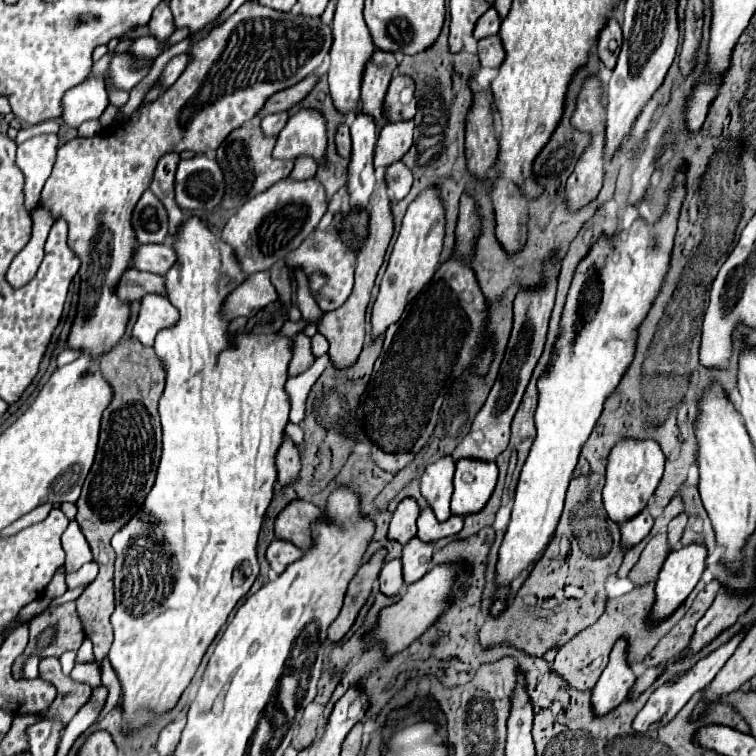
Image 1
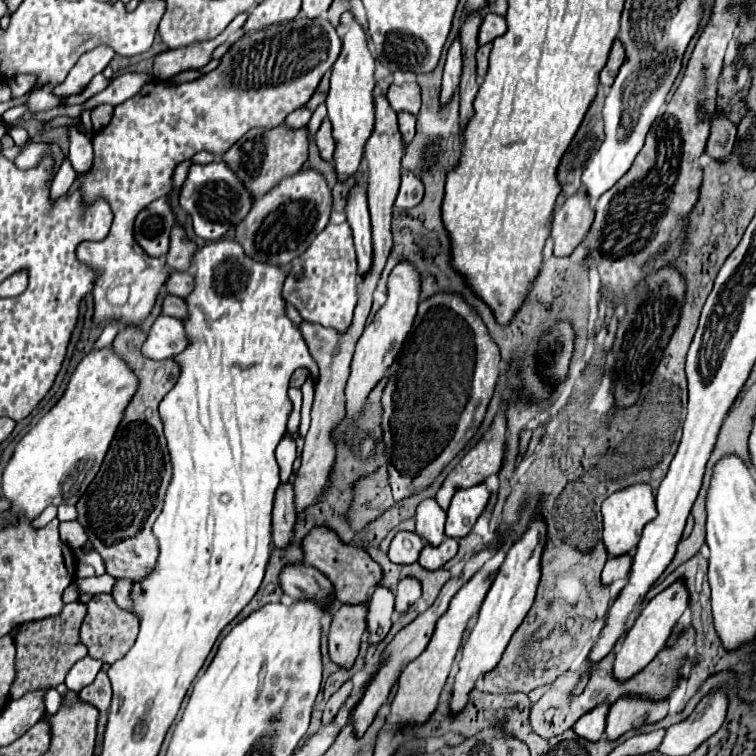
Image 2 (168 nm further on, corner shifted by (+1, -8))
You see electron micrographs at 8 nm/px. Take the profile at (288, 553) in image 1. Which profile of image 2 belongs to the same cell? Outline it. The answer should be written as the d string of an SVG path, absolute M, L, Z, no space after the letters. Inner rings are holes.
M305 563L285 565L279 573L279 585L283 593L287 593L291 599L307 597L323 601L323 597L333 591L331 581L321 571L317 571L311 565L307 567Z

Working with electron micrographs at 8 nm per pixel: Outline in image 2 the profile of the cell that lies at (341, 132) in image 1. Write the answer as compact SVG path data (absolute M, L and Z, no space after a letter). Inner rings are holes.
M325 117L319 131L317 131L317 147L319 147L319 153L325 161L333 161L333 153L335 153L335 139L331 135L331 121Z

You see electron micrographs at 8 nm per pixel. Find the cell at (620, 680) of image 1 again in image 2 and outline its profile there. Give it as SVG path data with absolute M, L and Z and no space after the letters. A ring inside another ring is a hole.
M603 701L601 705L597 705L595 709L591 709L587 715L583 715L573 725L575 733L579 733L579 737L589 739L589 741L601 739L601 735L605 731L605 723L607 723L607 711L609 711L609 705Z

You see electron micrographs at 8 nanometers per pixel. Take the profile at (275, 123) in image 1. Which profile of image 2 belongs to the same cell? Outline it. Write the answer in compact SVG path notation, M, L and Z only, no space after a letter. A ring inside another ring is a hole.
M299 107L291 115L287 115L287 119L285 119L283 125L291 127L291 129L301 129L301 127L305 127L309 123L309 119L311 119L311 111L307 107Z

